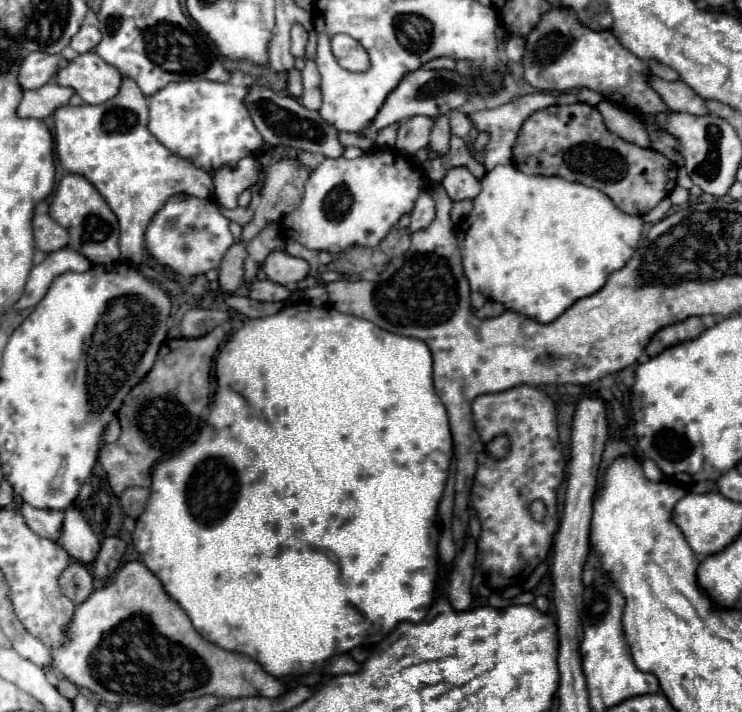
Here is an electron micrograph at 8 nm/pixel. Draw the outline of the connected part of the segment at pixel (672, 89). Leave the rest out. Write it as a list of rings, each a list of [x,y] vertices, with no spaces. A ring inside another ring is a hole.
[[[649,76],[649,86],[661,96],[661,100],[673,112],[687,112],[687,114],[697,114],[697,116],[707,114],[705,100],[681,80],[667,82],[667,80],[659,80],[657,76]]]

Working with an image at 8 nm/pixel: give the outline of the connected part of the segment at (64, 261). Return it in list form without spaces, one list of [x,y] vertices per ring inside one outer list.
[[[61,248],[57,252],[51,252],[41,264],[33,266],[25,286],[25,294],[15,304],[15,308],[21,310],[39,304],[39,300],[43,300],[57,276],[65,272],[87,272],[91,266],[93,264],[87,260],[87,256],[75,252],[73,248]]]

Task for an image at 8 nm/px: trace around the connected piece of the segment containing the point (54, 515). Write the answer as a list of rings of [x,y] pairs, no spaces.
[[[21,504],[19,508],[21,516],[25,518],[25,524],[39,536],[55,540],[59,536],[61,524],[63,524],[63,512],[61,510],[37,510],[29,504]]]

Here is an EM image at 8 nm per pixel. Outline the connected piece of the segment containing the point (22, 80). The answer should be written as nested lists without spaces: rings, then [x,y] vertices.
[[[29,52],[23,56],[19,64],[19,86],[23,90],[27,88],[39,88],[47,84],[57,68],[65,66],[67,58],[61,54],[45,54],[45,52]]]

